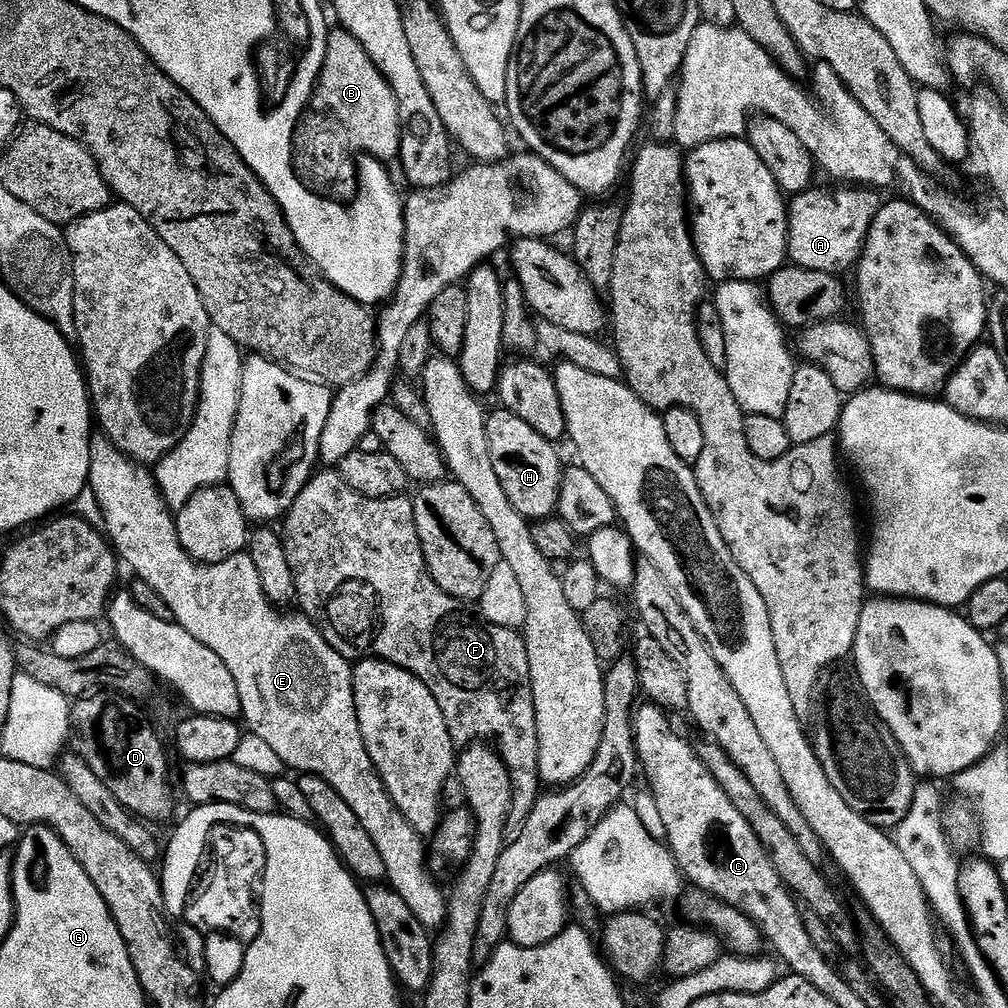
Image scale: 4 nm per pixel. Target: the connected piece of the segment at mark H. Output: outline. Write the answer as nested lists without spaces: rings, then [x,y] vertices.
[[[502,406],[497,407],[496,413],[488,416],[486,434],[490,442],[490,458],[494,462],[494,471],[498,474],[498,482],[502,482],[502,490],[506,490],[506,498],[514,502],[516,509],[522,512],[525,520],[529,522],[549,519],[550,512],[547,512],[547,508],[553,507],[562,475],[562,463],[560,464],[560,456],[556,453],[557,445],[542,438],[538,430],[530,430],[530,426],[526,426],[526,422],[518,418],[518,414],[510,414]]]

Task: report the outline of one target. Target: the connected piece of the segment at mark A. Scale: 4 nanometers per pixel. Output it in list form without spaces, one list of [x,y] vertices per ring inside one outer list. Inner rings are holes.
[[[864,186],[841,189],[841,192],[797,192],[787,201],[788,260],[795,267],[833,274],[855,269],[868,227],[874,222],[882,200]]]

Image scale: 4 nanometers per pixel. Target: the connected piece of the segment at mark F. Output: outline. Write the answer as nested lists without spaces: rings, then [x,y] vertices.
[[[320,471],[305,483],[296,501],[289,504],[282,520],[286,562],[290,562],[290,570],[294,574],[299,611],[320,628],[322,622],[314,617],[326,608],[334,588],[346,588],[348,584],[366,588],[366,594],[362,596],[372,598],[370,624],[366,632],[368,638],[360,642],[360,646],[354,646],[354,662],[375,658],[414,674],[428,687],[430,694],[434,694],[438,706],[442,706],[442,718],[446,718],[453,744],[467,746],[491,742],[494,745],[512,780],[512,809],[508,815],[508,828],[520,829],[542,795],[538,770],[538,722],[534,714],[530,662],[523,635],[517,629],[494,626],[475,615],[472,617],[464,609],[467,608],[465,601],[446,595],[438,587],[428,572],[428,563],[424,560],[416,533],[414,506],[407,495],[371,500],[352,492],[339,471]]]

